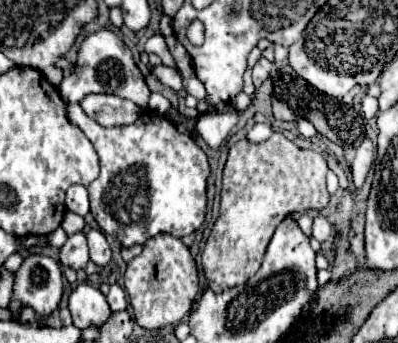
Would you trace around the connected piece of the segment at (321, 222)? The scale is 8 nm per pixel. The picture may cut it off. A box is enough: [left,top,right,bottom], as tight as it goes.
[313,215,333,243]

